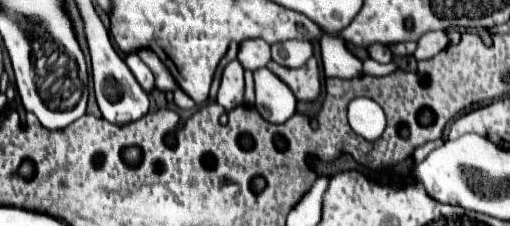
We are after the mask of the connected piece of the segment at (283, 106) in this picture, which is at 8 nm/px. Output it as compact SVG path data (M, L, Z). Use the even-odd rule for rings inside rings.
M267 68L255 70L255 108L267 122L285 122L295 114L297 98Z

